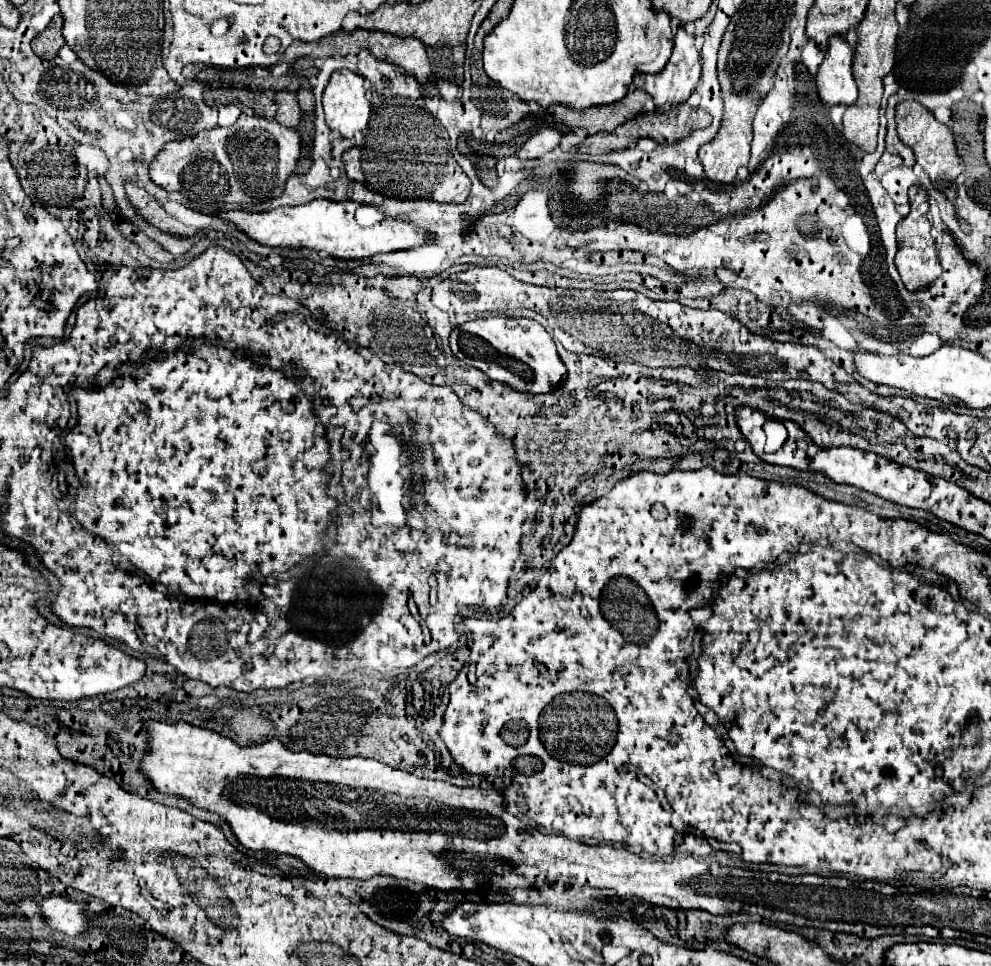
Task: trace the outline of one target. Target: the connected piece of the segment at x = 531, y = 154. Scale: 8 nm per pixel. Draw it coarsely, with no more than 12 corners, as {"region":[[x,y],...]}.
{"region":[[542,128],[520,148],[518,156],[540,158],[562,138],[556,128]]}

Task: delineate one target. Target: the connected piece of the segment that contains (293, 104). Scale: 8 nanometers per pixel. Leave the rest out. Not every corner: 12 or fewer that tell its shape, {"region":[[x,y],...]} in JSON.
{"region":[[276,92],[276,122],[296,128],[302,116],[296,94]]}

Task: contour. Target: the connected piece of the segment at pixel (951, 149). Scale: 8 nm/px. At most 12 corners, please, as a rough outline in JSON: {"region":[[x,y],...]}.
{"region":[[918,102],[896,106],[900,140],[954,200],[964,162],[948,126]]}

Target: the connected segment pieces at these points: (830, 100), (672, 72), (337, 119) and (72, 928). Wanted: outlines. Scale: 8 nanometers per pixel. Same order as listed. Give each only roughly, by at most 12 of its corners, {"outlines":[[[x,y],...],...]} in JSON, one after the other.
{"outlines":[[[832,36],[816,74],[826,104],[852,104],[854,50]],[[678,26],[674,50],[658,74],[634,86],[656,106],[682,104],[700,80],[694,34]],[[336,70],[324,90],[330,130],[344,138],[370,118],[364,78]],[[50,896],[40,910],[50,928],[80,936],[88,926],[82,906]]]}

